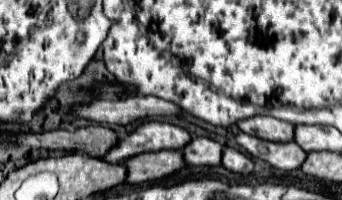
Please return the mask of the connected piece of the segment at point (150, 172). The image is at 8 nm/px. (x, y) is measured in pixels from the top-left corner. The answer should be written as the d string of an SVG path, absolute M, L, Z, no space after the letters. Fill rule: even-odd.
M180 150L146 152L146 154L126 160L126 166L128 166L128 182L130 184L162 180L162 178L172 176L174 172L180 172L182 168L186 168L184 154Z

